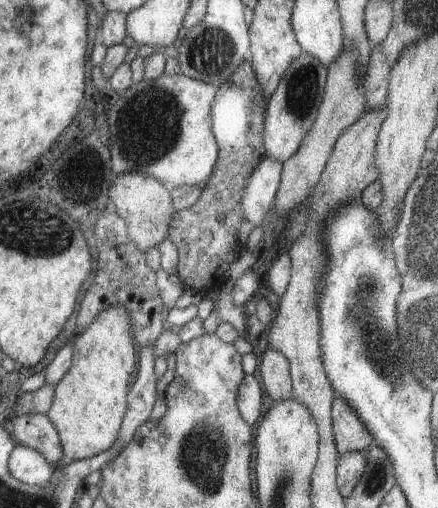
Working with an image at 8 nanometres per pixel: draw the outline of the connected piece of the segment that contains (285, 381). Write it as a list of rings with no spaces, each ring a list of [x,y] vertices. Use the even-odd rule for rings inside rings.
[[[268,347],[260,362],[260,374],[262,384],[274,402],[294,397],[290,364],[282,352]]]

